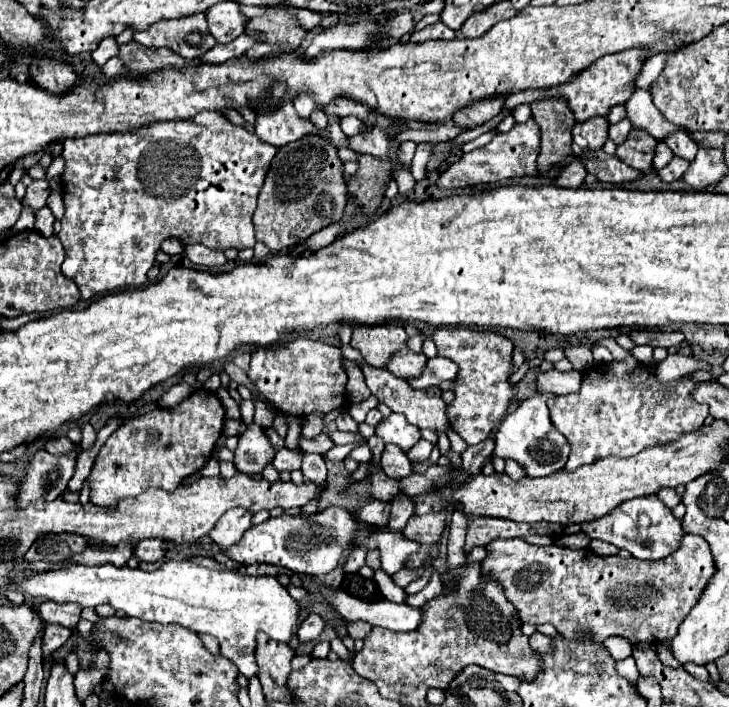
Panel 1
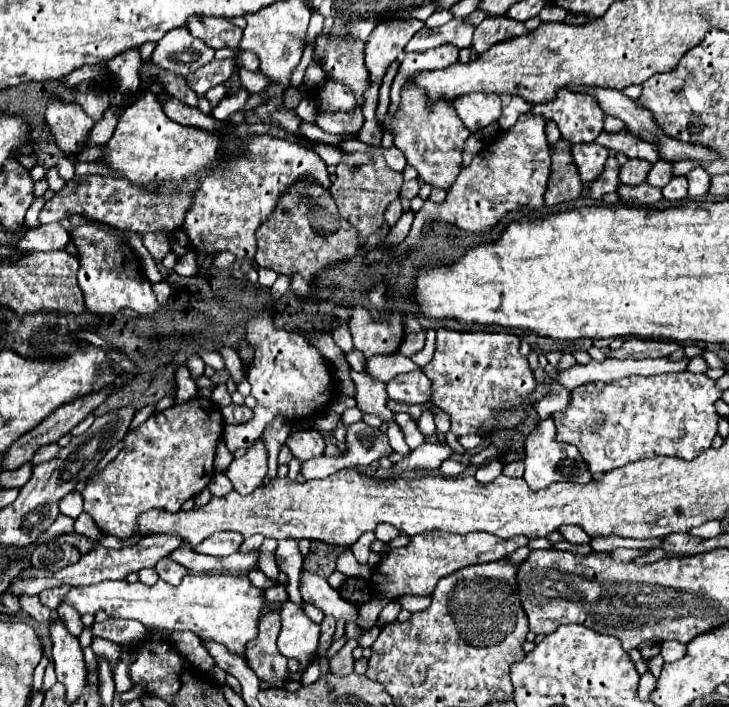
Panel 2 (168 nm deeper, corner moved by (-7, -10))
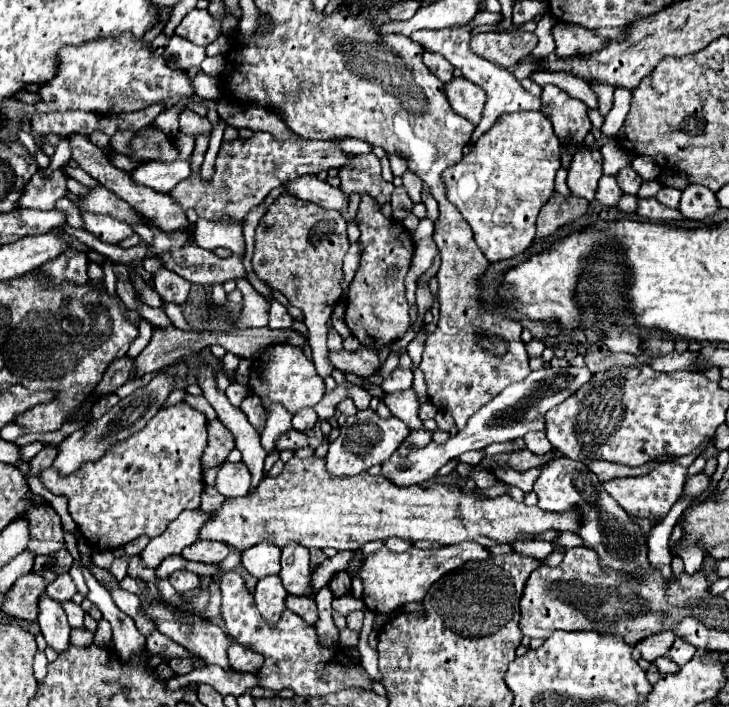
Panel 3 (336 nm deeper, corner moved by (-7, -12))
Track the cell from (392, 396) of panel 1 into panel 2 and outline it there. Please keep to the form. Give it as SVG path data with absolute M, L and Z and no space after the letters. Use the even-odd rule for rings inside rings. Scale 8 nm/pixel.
M352 350L346 354L346 360L348 364L352 366L352 370L358 370L358 372L364 372L364 354L360 354L360 350Z

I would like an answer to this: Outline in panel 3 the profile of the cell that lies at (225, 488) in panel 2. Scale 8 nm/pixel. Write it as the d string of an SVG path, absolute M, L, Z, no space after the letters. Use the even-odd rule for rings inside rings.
M206 486L204 488L204 492L202 492L202 504L200 504L200 508L204 512L208 512L208 514L214 512L222 502L224 502L224 496L220 496L220 492L214 486Z

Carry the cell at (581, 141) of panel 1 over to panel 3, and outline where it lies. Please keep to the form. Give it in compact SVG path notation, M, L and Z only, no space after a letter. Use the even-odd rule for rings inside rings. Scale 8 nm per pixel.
M578 150L576 156L572 156L568 168L568 188L572 194L592 202L600 176L602 176L600 150Z

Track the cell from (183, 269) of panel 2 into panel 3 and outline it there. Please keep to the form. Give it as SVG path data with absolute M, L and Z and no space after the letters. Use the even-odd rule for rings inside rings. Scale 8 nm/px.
M164 268L154 276L154 288L158 290L158 294L164 302L182 304L188 298L190 282L184 280L182 276L178 276L176 272Z

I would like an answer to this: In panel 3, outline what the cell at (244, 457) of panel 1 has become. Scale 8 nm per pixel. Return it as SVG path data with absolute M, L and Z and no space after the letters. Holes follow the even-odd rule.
M226 462L218 476L216 476L216 490L222 492L222 496L248 496L250 494L250 482L252 482L252 474L248 472L248 466L242 462Z

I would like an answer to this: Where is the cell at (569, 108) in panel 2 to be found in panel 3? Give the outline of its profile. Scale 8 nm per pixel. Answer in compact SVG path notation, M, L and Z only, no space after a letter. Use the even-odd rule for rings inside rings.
M544 86L542 112L552 120L554 132L560 140L561 165L568 170L571 161L570 148L578 146L592 130L588 118L588 106L582 100L568 96L556 86Z

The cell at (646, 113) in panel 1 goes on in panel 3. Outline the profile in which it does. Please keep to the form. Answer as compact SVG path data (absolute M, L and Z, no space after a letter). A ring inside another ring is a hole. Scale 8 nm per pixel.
M540 70L540 72L534 72L530 78L536 84L540 84L540 86L554 84L554 86L562 88L570 96L582 100L592 110L598 108L598 96L590 88L590 84L584 82L584 80L580 80L580 78L576 78L576 76L572 76L572 74L568 74L568 72L546 72L546 70Z

